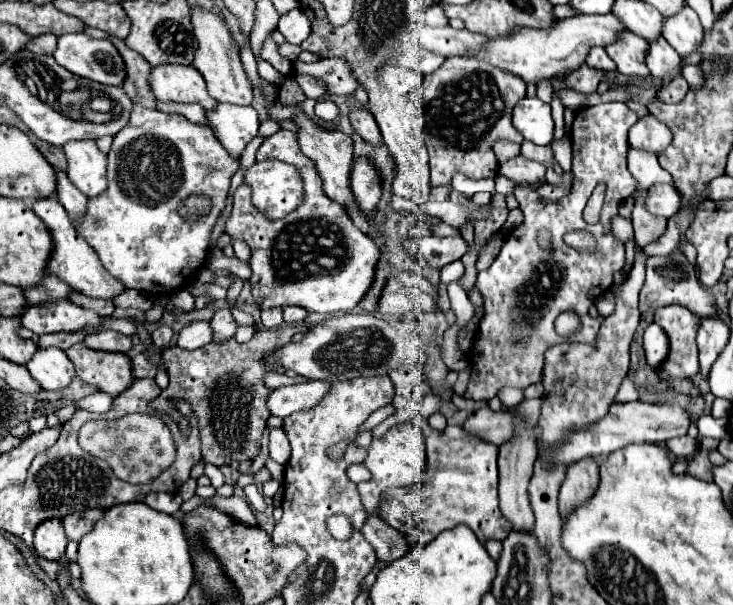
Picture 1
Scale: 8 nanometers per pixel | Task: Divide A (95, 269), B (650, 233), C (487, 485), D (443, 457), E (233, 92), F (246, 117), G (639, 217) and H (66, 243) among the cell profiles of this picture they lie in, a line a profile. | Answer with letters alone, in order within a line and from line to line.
A H
B G
C D
E
F

